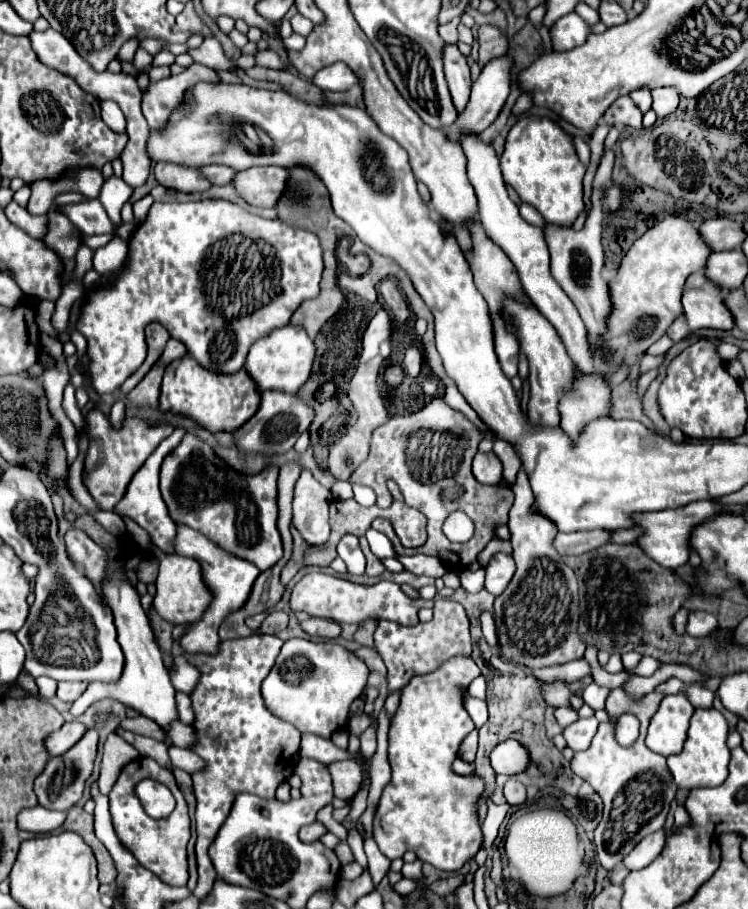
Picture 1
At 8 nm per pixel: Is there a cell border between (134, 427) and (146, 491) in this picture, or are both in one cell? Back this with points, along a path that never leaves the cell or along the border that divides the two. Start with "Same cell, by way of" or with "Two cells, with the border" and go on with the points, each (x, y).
Two cells, with the border (113, 510), (114, 506), (123, 498), (133, 475), (143, 466), (143, 463), (155, 451), (159, 443), (163, 439), (170, 437), (176, 428)

